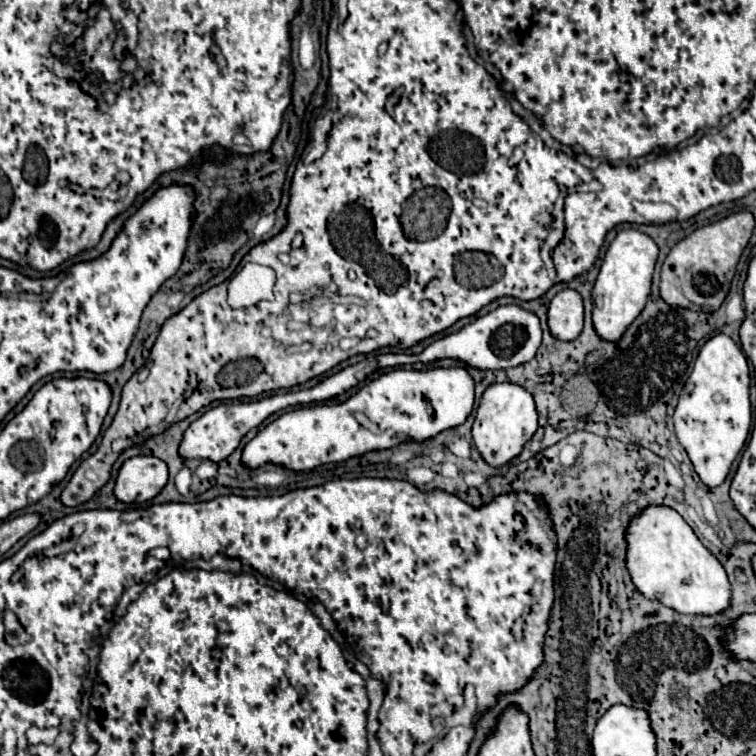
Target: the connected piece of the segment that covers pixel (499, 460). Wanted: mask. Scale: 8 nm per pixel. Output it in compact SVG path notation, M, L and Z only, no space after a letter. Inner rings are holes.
M516 383L488 385L476 411L476 419L472 425L472 439L476 449L490 465L502 467L504 463L514 459L522 451L524 443L536 433L536 429L538 429L538 411L530 391L526 391L522 385Z

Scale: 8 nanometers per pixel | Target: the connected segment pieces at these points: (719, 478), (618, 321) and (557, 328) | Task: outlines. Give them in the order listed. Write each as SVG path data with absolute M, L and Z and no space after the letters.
M718 333L700 349L674 411L676 437L704 485L718 487L726 479L732 461L746 443L750 423L750 369L746 355L732 337Z
M620 229L616 239L610 243L606 257L602 261L598 279L592 289L594 299L594 329L596 333L606 341L618 341L622 333L628 329L628 325L638 317L638 313L644 309L646 299L650 295L652 285L652 273L658 257L658 245L654 239L638 229Z
M562 289L550 301L550 331L562 341L572 341L582 331L584 305L576 289Z

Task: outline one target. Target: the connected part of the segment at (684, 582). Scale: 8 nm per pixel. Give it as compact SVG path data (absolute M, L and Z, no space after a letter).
M652 505L644 509L638 517L630 521L630 529L626 533L628 541L628 571L632 575L634 585L644 597L658 599L666 607L672 607L678 613L686 615L718 615L724 613L730 607L732 599L732 587L728 581L728 575L720 561L700 543L700 539L694 535L690 525L670 507L658 507Z

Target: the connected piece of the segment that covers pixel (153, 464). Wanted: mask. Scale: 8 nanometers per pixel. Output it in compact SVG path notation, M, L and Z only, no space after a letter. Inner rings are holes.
M136 455L120 467L114 495L124 503L154 499L168 481L168 467L154 455Z

